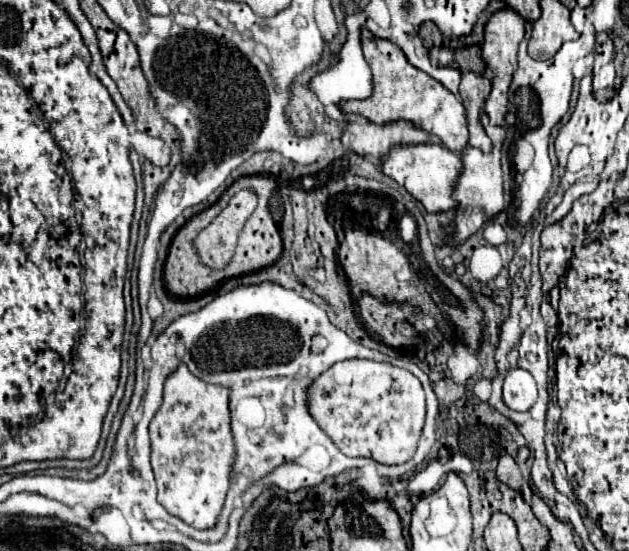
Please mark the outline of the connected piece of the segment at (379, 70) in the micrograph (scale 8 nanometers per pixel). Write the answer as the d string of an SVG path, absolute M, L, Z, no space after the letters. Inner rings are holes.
M363 30L361 46L365 60L373 72L373 94L365 100L339 102L341 112L359 114L375 124L387 124L391 120L401 118L411 120L413 124L419 124L419 128L435 134L449 150L463 152L463 148L467 148L467 120L461 100L453 96L445 86L441 86L437 80L413 68L395 44L373 36L369 30Z

